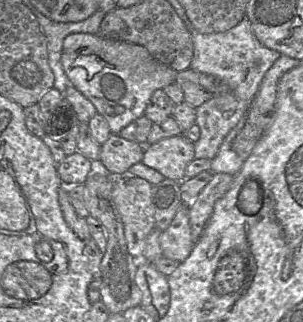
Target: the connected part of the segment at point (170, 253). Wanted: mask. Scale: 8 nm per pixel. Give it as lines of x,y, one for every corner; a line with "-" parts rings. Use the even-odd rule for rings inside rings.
182,204
169,227
161,232
160,246
163,256
181,263
191,253
194,243
188,206

